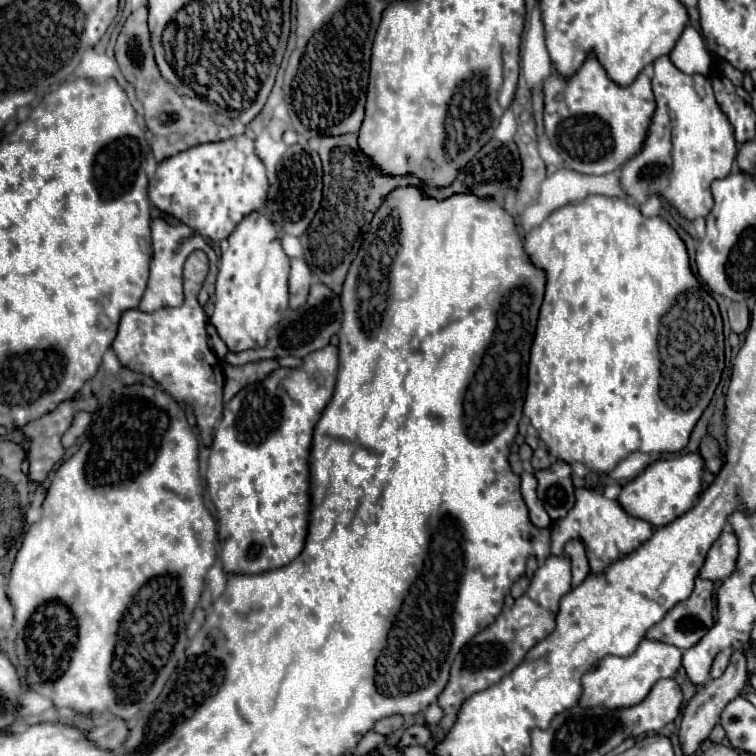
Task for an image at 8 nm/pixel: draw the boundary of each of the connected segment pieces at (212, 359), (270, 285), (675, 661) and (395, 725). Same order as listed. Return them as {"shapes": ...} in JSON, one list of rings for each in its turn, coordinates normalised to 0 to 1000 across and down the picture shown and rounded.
{"shapes":[[[[269,332],[253,335],[245,345],[245,401],[237,406],[216,406],[202,414],[189,414],[184,409],[165,411],[147,462],[163,485],[205,501],[231,530],[255,536],[269,586],[279,591],[282,567],[295,549],[295,480],[284,472],[274,454],[271,433],[276,427],[276,417],[261,398],[261,388],[274,358],[274,337]]],[[[348,279],[324,287],[303,311],[303,327],[292,337],[292,353],[284,374],[284,411],[279,430],[306,464],[351,459],[353,440],[380,409],[382,340],[372,329],[369,311]]],[[[851,845],[837,866],[832,866],[832,869],[813,869],[813,866],[798,869],[782,888],[776,888],[769,896],[771,919],[766,925],[766,933],[774,933],[774,935],[800,933],[806,938],[843,933],[856,922],[858,911],[872,898],[893,896],[898,882],[901,882],[901,858],[896,858],[893,853],[877,851],[877,848]]],[[[517,946],[517,948],[509,948],[509,951],[499,954],[499,959],[493,962],[493,967],[515,975],[515,972],[525,970],[530,962],[533,962],[533,948],[530,946]]]]}

